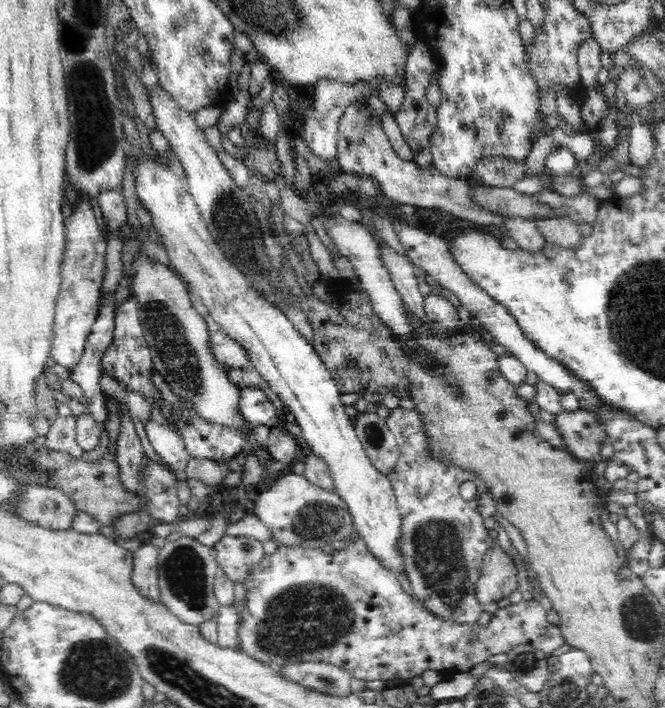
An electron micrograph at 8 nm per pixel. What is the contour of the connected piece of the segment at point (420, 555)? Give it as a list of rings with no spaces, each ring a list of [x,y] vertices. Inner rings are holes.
[[[398,406],[391,410],[390,416],[385,419],[387,426],[395,434],[399,446],[399,457],[394,470],[387,475],[391,480],[395,498],[402,517],[399,542],[395,545],[396,551],[402,555],[403,571],[407,574],[411,587],[419,602],[435,618],[449,620],[451,624],[476,626],[483,605],[476,597],[477,580],[481,578],[481,570],[485,565],[485,555],[488,548],[494,544],[494,538],[484,527],[484,517],[478,513],[480,497],[487,491],[486,485],[480,478],[462,472],[453,466],[443,466],[438,459],[431,458],[425,446],[425,431],[419,412],[406,410]],[[466,480],[473,480],[477,486],[476,495],[472,500],[464,500],[460,495],[460,486]]]

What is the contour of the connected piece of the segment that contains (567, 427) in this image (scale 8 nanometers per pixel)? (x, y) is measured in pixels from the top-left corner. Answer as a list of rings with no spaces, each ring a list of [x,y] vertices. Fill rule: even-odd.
[[[584,411],[562,412],[556,415],[555,428],[568,452],[579,462],[595,464],[600,461],[601,442],[607,439],[604,423],[596,415]]]

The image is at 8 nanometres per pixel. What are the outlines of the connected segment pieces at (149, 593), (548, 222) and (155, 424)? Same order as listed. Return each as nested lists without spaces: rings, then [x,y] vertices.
[[[153,543],[143,544],[133,554],[133,569],[131,579],[134,588],[138,589],[144,597],[150,597],[154,601],[160,600],[160,587],[158,576],[157,557],[159,549]]]
[[[536,218],[538,230],[547,242],[557,244],[562,248],[578,248],[582,240],[582,229],[577,221],[560,218]]]
[[[154,404],[150,418],[144,422],[147,438],[156,454],[173,470],[185,470],[189,458],[179,434],[166,421],[164,412],[167,404]]]

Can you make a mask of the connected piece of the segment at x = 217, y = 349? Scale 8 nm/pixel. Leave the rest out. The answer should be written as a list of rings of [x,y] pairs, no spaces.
[[[208,315],[204,317],[210,329],[211,350],[217,362],[226,364],[230,368],[247,369],[251,366],[247,353],[242,347],[232,340],[224,330],[215,323],[214,318]]]

